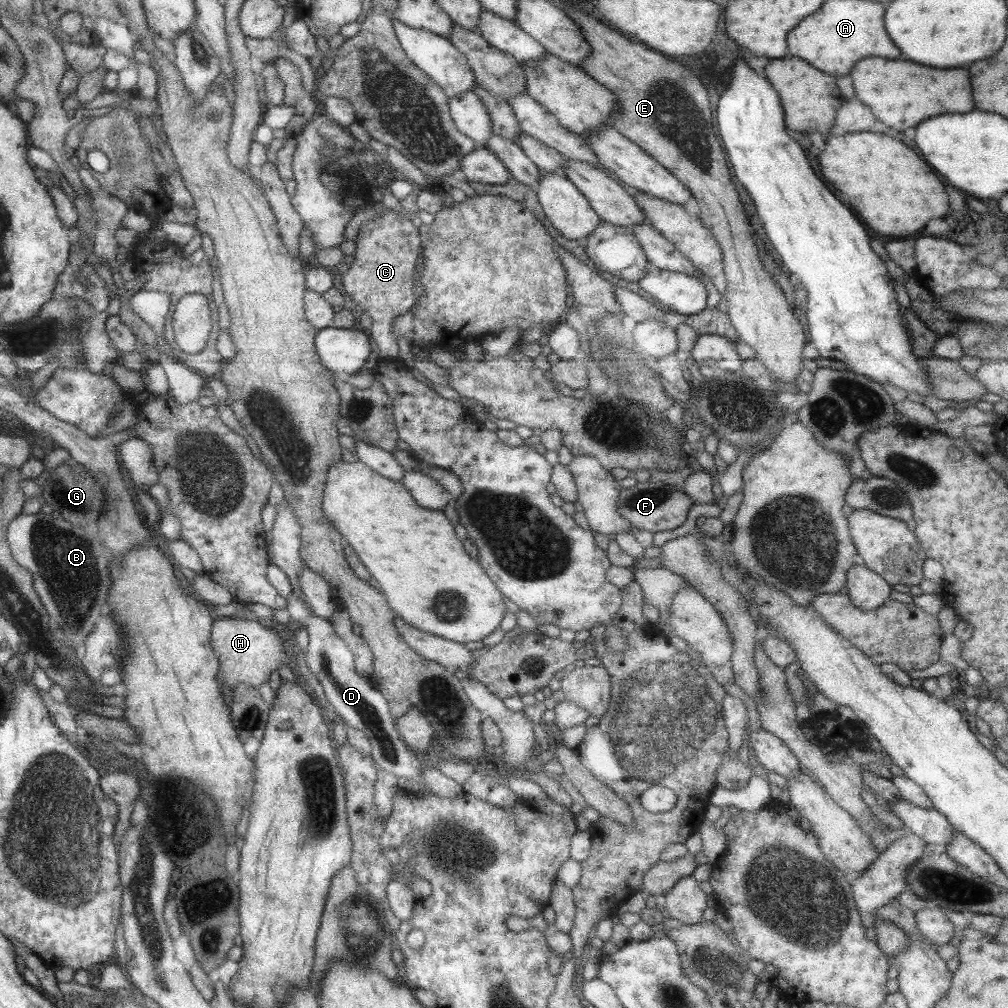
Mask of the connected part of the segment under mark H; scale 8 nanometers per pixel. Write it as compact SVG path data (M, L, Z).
M219 617L212 622L209 646L213 650L220 663L217 680L220 687L224 683L232 690L237 683L247 686L259 687L262 682L267 682L270 672L278 669L278 666L293 664L294 656L288 659L285 654L283 643L275 635L275 625L266 624L256 618Z

